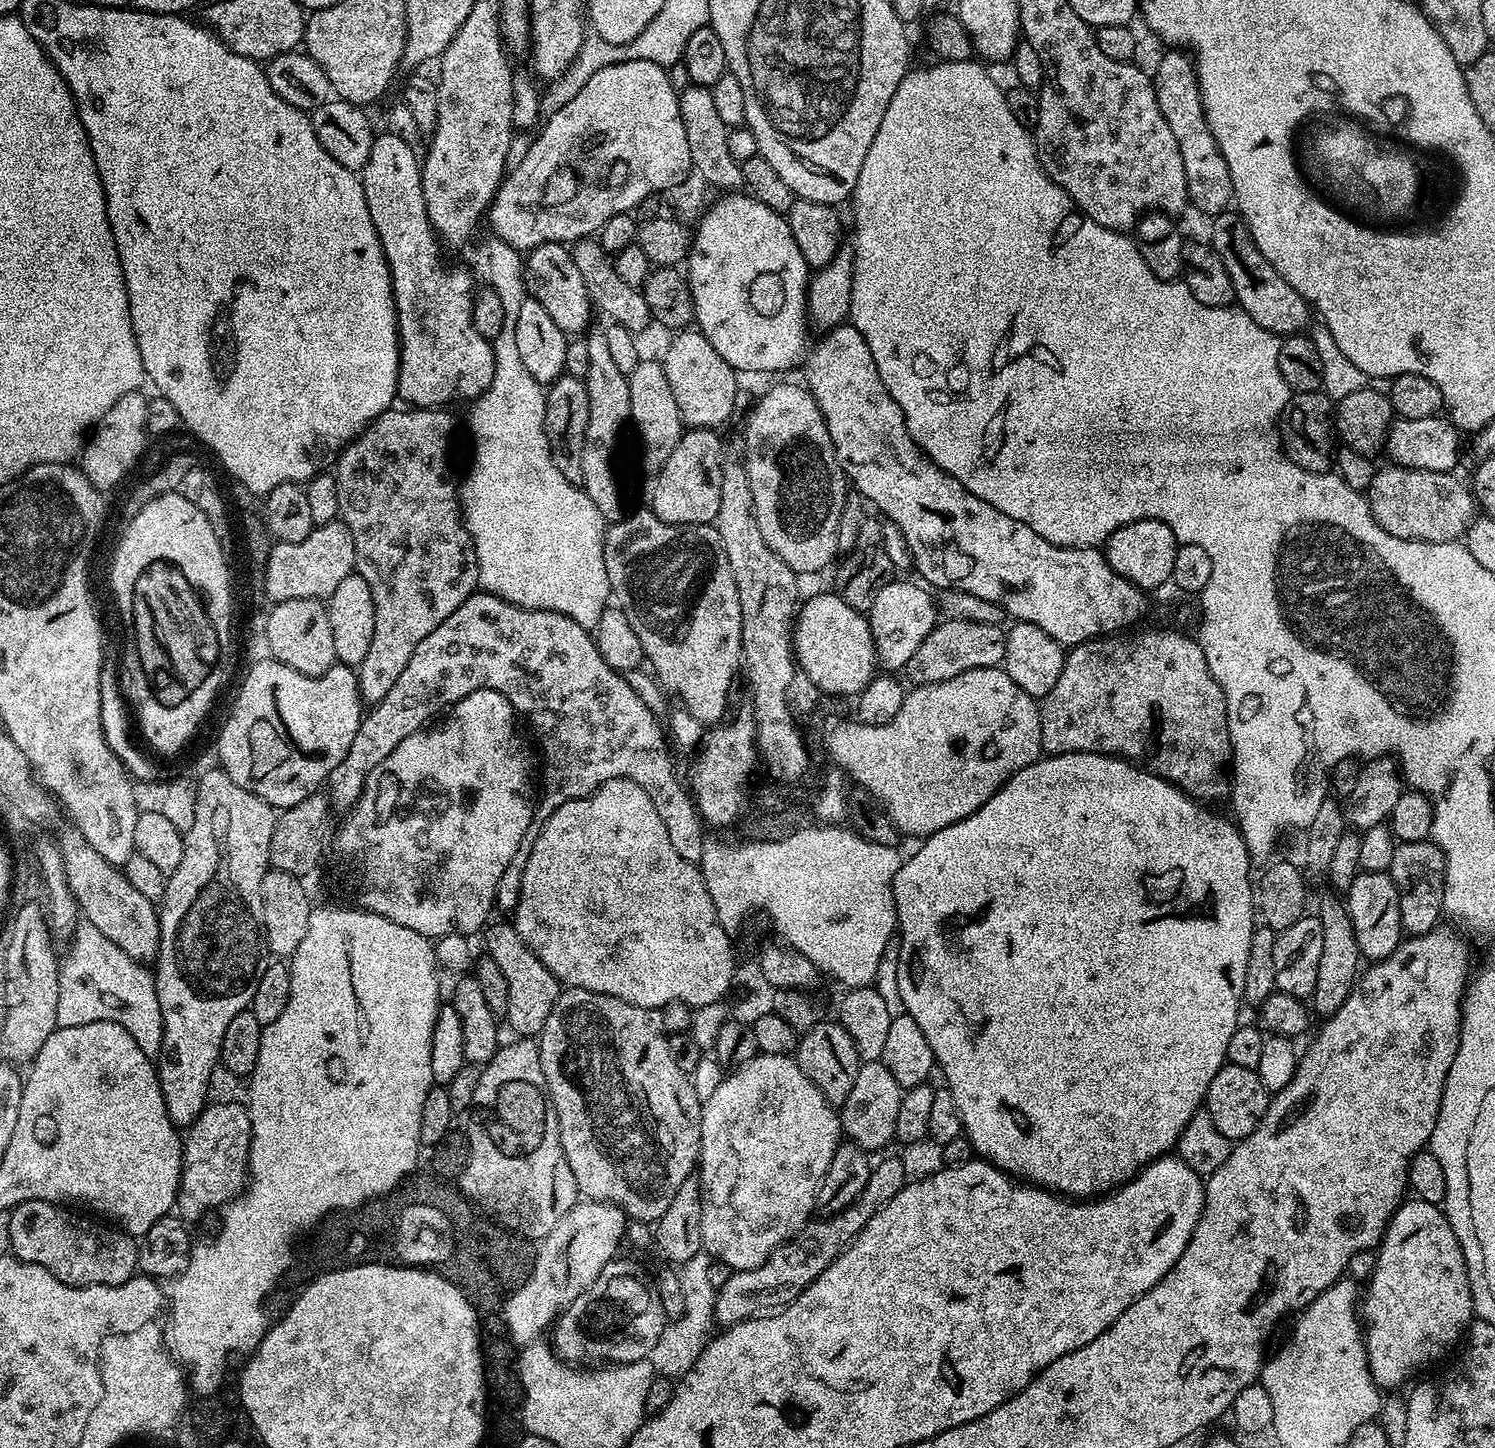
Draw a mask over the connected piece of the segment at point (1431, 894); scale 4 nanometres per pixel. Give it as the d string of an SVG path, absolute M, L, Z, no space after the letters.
M1430 840L1397 843L1389 875L1399 892L1401 927L1409 935L1431 932L1441 921L1445 896L1445 856Z

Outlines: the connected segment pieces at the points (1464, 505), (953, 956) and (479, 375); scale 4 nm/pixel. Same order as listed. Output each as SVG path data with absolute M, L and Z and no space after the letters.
M1381 467L1366 495L1374 518L1387 532L1421 544L1451 544L1468 531L1478 512L1478 501L1469 485L1452 472Z
M1067 752L1057 756L1048 754L1015 772L985 804L974 810L974 814L927 837L921 843L924 845L909 860L907 857L901 863L892 887L900 948L897 970L899 993L902 994L902 1002L905 1003L906 1015L914 1018L914 1022L918 1022L918 1027L922 1029L922 1034L926 1034L926 1042L930 1042L935 1063L948 1079L946 1087L954 1098L954 1106L958 1106L963 1135L968 1137L973 1153L979 1159L1001 1168L1013 1178L1047 1188L1049 1192L1055 1192L1065 1198L1095 1198L1119 1188L1127 1180L1136 1177L1147 1164L1153 1164L1160 1157L1169 1155L1175 1149L1182 1130L1186 1130L1186 1122L1190 1122L1190 1118L1194 1118L1194 1114L1201 1111L1208 1098L1210 1082L1214 1082L1214 1074L1218 1074L1218 1070L1228 1059L1230 1034L1234 1034L1237 1024L1242 1020L1240 1008L1242 1009L1244 999L1246 962L1250 958L1252 933L1258 924L1254 876L1252 880L1254 858L1246 850L1246 842L1235 819L1228 817L1227 820L1226 817L1219 816L1208 808L1211 807L1193 800L1182 789L1168 780L1163 780L1147 767L1134 764L1130 760L1121 760L1119 756L1105 756L1102 752Z
M387 131L377 135L370 150L369 161L362 171L362 183L374 230L378 230L382 250L388 259L396 303L396 325L400 335L400 369L396 395L412 408L440 408L448 406L451 400L471 402L481 396L494 378L494 354L491 343L482 334L478 334L472 321L474 287L472 288L471 274L464 268L455 268L444 261L442 245L426 214L426 198L422 194L420 173L422 160L418 152L416 156L416 151L413 145L402 142L402 138L394 138L394 134Z

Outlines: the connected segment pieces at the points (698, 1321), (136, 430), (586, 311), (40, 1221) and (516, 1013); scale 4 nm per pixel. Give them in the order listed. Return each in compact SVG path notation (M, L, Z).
M701 1252L688 1259L684 1264L677 1267L676 1273L679 1278L679 1285L682 1289L682 1298L685 1299L686 1310L681 1319L671 1321L663 1328L662 1334L654 1344L654 1350L651 1351L649 1360L651 1362L652 1371L655 1375L664 1376L671 1380L678 1380L681 1376L685 1376L692 1371L694 1362L700 1357L702 1350L711 1337L712 1328L715 1329L715 1313L716 1313L716 1293L715 1283L712 1284L709 1276L710 1266L712 1266L707 1253Z
M137 390L122 394L110 410L106 410L96 427L87 437L82 453L82 470L90 478L94 487L101 490L116 490L128 476L128 471L144 456L144 447L150 442L147 428L146 410L149 397Z
M543 244L531 249L524 261L524 283L530 286L531 295L542 302L546 314L569 338L579 337L589 331L594 305L588 298L586 282L582 282L582 274L578 266L574 266L571 251L563 244Z
M31 1200L22 1202L17 1208L11 1209L7 1213L8 1219L8 1244L11 1255L22 1262L30 1262L34 1266L42 1266L58 1282L66 1282L75 1288L85 1288L86 1286L118 1286L122 1282L132 1279L137 1275L137 1241L123 1230L107 1226L103 1228L95 1219L87 1215L75 1216L75 1211L59 1204L42 1202L41 1200Z
M489 923L483 929L483 936L488 943L487 955L498 962L502 974L506 974L506 986L510 993L506 1023L516 1031L517 1037L539 1037L542 1026L546 1026L546 1018L550 1018L550 1010L554 1010L554 1002L558 1002L560 997L562 985L559 978L533 954L526 942L522 942L515 923Z

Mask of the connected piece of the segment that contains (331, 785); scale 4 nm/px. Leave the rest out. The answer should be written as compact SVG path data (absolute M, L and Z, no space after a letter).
M483 590L473 592L466 602L462 602L462 606L458 606L458 610L454 610L454 614L450 614L450 618L446 618L446 622L442 622L442 626L418 642L418 650L414 650L410 662L406 662L406 670L402 670L390 694L386 694L382 702L371 705L369 712L372 713L369 716L367 713L361 719L358 734L354 734L354 742L350 742L346 758L334 766L326 781L333 809L351 810L358 802L374 766L378 766L378 762L382 762L382 758L386 758L386 754L390 754L390 750L402 742L402 738L410 738L410 734L421 731L431 721L428 719L435 712L442 711L447 704L448 707L455 706L459 700L466 698L466 694L483 688L498 690L498 694L505 696L523 719L524 716L528 719L529 726L540 739L540 748L544 751L544 776L548 779L544 784L544 797L541 800L539 797L530 818L530 826L522 838L522 846L518 846L514 858L510 858L502 874L502 882L498 882L495 907L499 911L501 908L511 913L518 906L526 858L530 858L532 844L538 834L542 834L542 826L546 826L550 814L554 814L554 810L566 802L589 796L593 790L611 780L638 782L642 790L650 793L658 815L666 825L666 834L670 834L674 850L678 850L686 862L699 865L706 839L706 825L685 782L675 777L674 758L668 754L668 746L664 742L665 729L660 729L658 716L647 708L646 703L628 685L627 679L606 666L602 654L598 654L596 649L593 633L557 612L520 608L506 602L501 596L493 596Z

